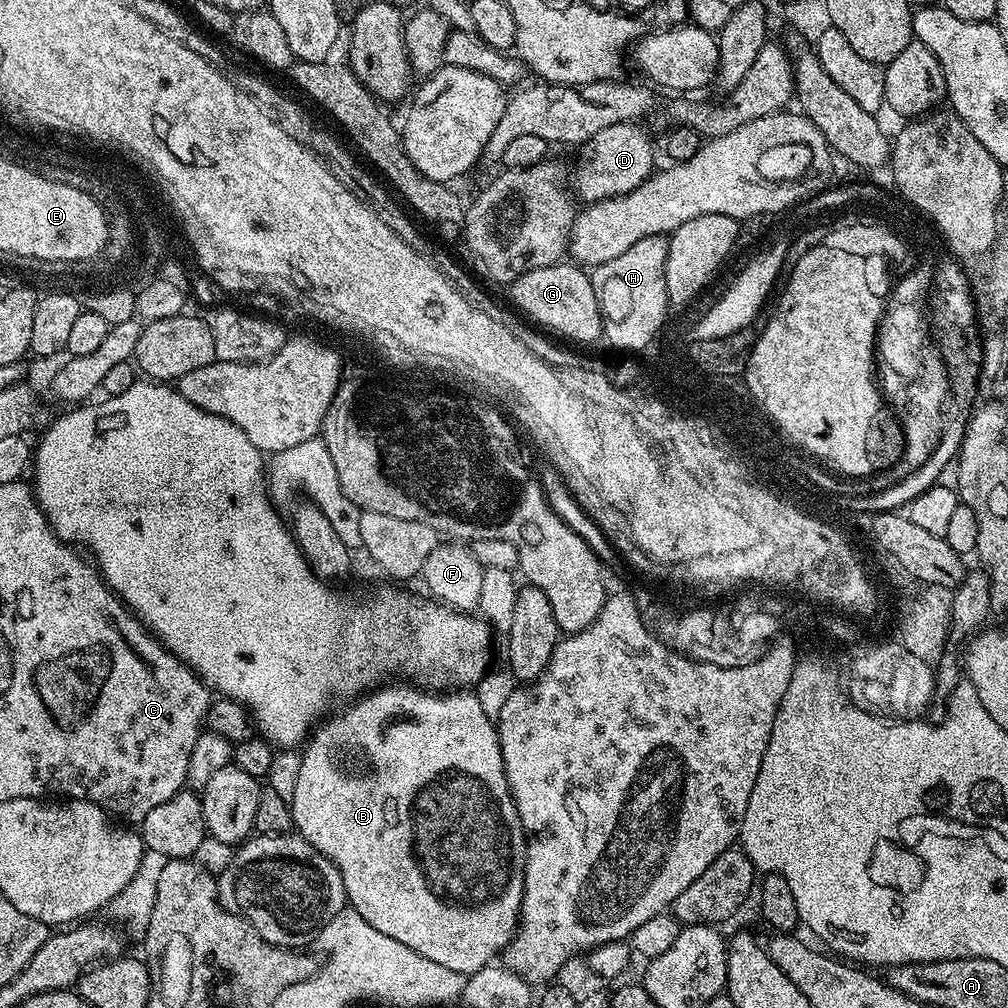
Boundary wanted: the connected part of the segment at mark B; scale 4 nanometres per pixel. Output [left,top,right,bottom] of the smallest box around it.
[291,682,526,974]

